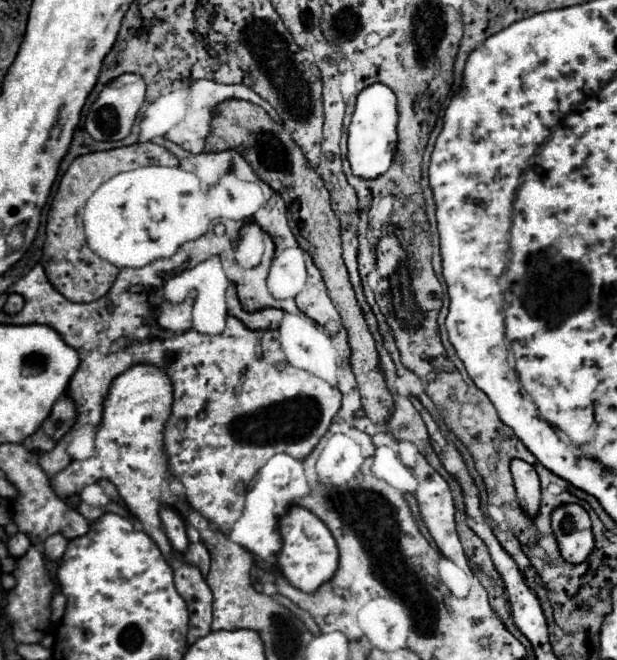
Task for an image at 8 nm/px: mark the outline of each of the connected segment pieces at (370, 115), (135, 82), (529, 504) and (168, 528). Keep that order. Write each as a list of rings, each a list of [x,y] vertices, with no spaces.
[[[374,83],[358,95],[356,109],[348,127],[348,161],[352,175],[360,179],[376,179],[388,171],[396,151],[396,123],[396,95],[390,87]]]
[[[126,73],[126,75],[120,75],[114,81],[110,81],[100,91],[98,99],[92,103],[92,107],[86,115],[84,127],[90,133],[90,137],[96,141],[122,141],[124,137],[128,137],[128,133],[136,121],[138,109],[144,103],[144,93],[146,93],[146,83],[140,75]]]
[[[514,459],[512,461],[512,477],[516,483],[516,493],[518,493],[522,511],[530,519],[534,519],[540,509],[540,479],[538,479],[534,467],[528,465],[526,461]]]
[[[164,507],[164,509],[160,511],[160,517],[162,517],[164,533],[166,533],[172,549],[178,551],[178,553],[184,553],[186,547],[188,547],[188,537],[186,537],[184,519],[180,517],[178,511],[174,511],[174,509],[170,509],[170,507]]]

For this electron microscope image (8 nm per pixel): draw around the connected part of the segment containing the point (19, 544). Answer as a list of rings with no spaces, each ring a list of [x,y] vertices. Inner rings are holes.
[[[16,533],[8,539],[6,547],[8,547],[10,557],[22,557],[22,553],[26,553],[26,549],[30,547],[30,539],[24,533]]]

